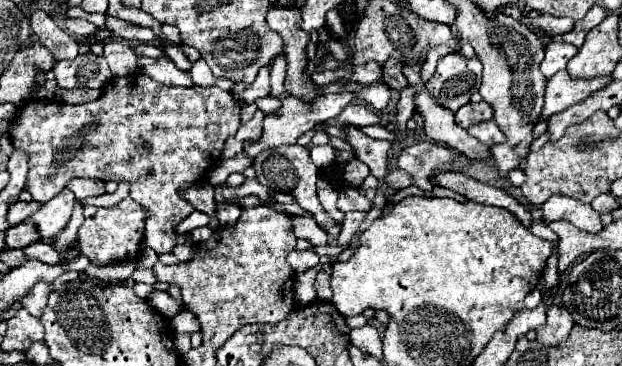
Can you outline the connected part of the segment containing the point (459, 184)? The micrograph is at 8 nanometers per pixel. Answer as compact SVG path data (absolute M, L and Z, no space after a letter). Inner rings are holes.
M442 171L440 175L436 173L432 181L438 181L442 187L452 189L460 195L464 195L470 201L482 203L482 205L496 205L512 211L524 225L530 225L530 213L524 209L522 203L518 203L514 197L510 197L504 189L484 185L472 177L466 177L460 171Z

